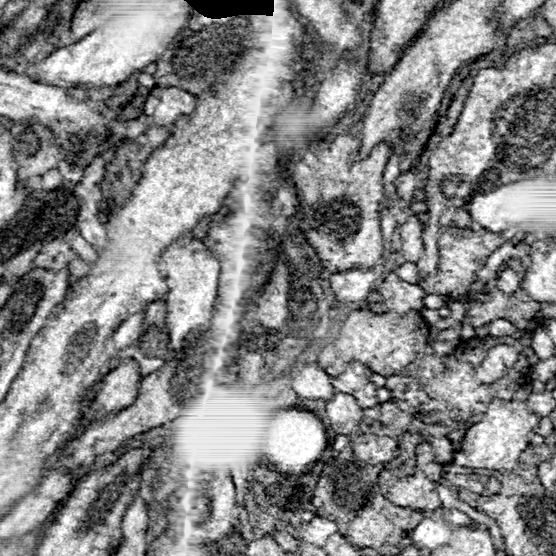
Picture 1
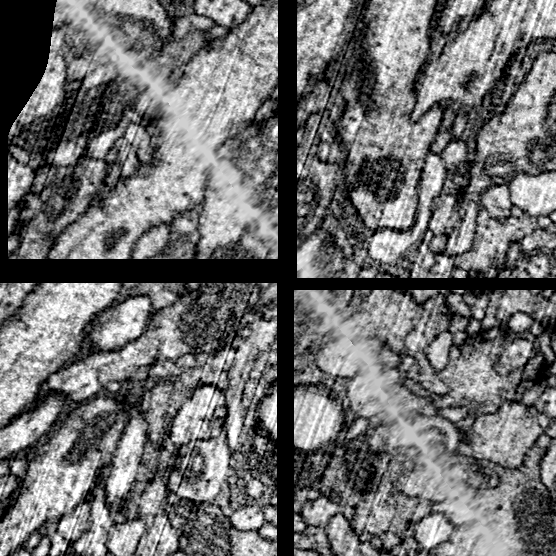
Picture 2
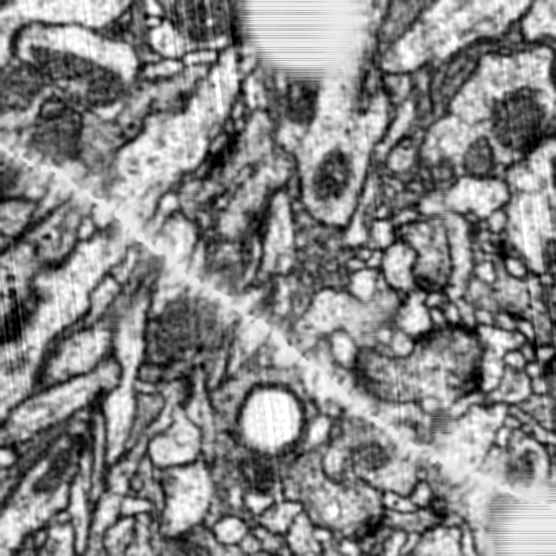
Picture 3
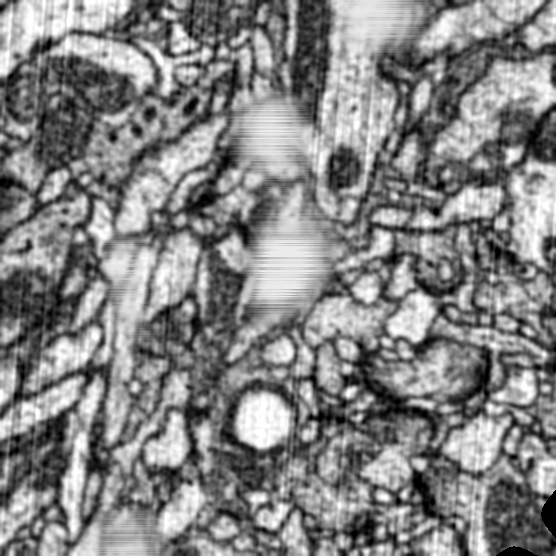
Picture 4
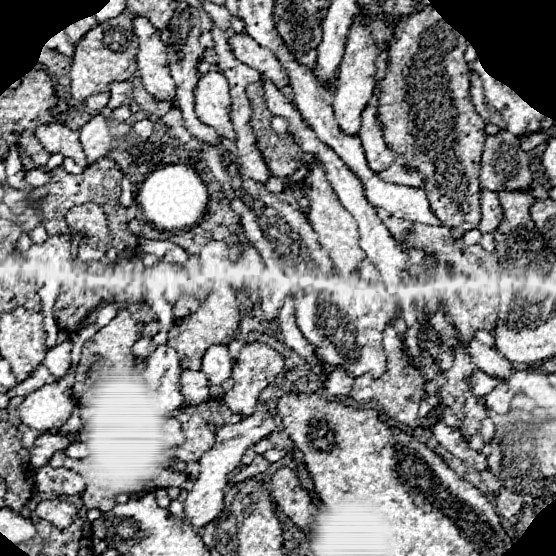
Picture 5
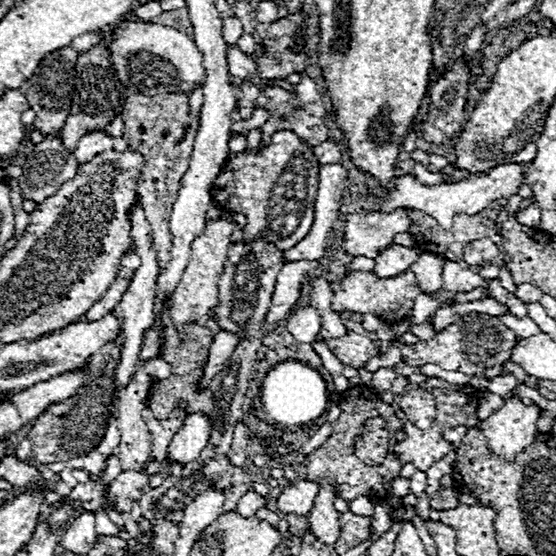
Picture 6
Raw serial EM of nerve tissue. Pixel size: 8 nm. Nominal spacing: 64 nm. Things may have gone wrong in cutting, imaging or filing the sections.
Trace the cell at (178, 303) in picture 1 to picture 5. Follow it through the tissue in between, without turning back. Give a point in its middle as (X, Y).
(337, 233)

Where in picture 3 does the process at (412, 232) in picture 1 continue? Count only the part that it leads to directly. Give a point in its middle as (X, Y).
(381, 232)

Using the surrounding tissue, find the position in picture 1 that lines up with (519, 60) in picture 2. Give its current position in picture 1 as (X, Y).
(461, 79)

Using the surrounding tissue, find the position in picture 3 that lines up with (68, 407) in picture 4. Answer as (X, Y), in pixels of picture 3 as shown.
(74, 410)

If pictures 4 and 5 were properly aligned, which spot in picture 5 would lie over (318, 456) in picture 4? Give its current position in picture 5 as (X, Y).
(108, 216)

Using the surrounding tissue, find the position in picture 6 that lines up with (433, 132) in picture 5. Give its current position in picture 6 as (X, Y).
(68, 248)

